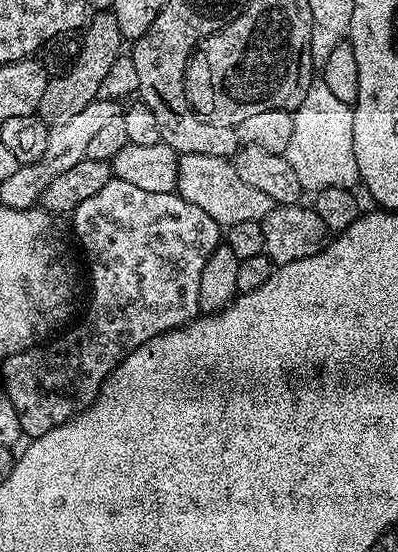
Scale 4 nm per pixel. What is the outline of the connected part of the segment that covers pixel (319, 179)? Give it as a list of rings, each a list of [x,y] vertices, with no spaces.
[[[313,82],[308,88],[306,98],[292,112],[294,118],[294,135],[290,138],[290,146],[286,153],[290,166],[294,166],[294,174],[298,174],[298,182],[305,193],[315,194],[327,188],[352,188],[359,181],[358,158],[354,158],[354,118],[353,105],[337,99],[329,87],[321,82]]]

